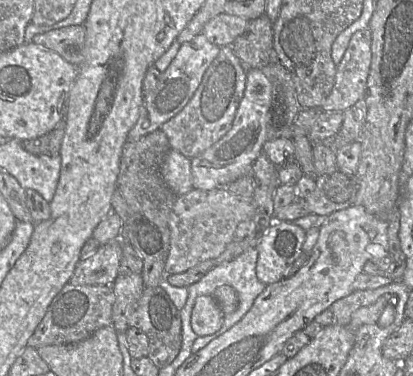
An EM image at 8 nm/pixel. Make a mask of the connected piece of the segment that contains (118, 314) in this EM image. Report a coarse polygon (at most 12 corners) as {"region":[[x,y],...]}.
{"region":[[141,274],[118,275],[112,325],[129,327],[128,317],[144,287]]}

